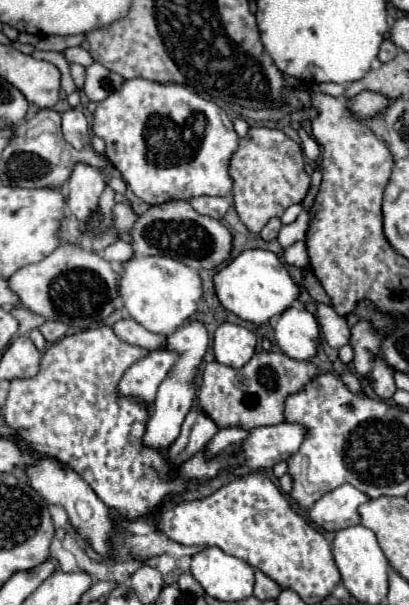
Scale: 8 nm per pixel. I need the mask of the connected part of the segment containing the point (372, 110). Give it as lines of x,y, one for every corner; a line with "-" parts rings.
361,92
357,94
355,98
347,100
347,106
349,110
359,118
359,120
367,120
379,112
383,112
391,102
381,96
381,94
375,94
375,92

